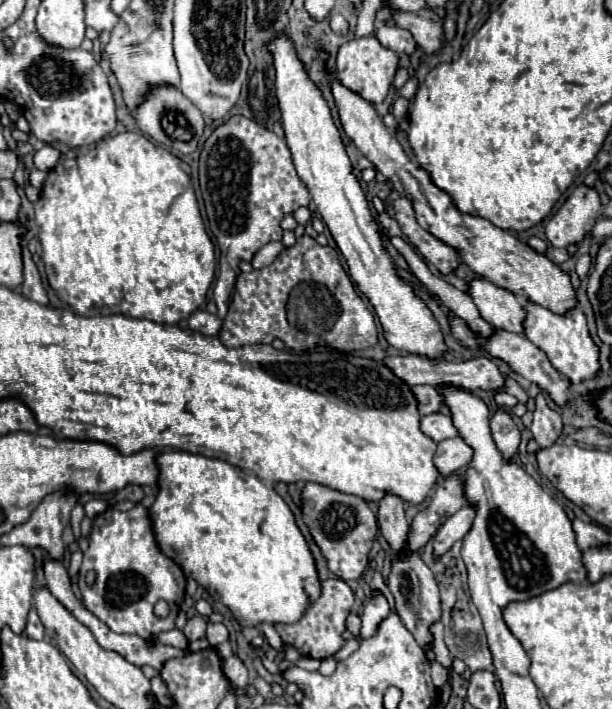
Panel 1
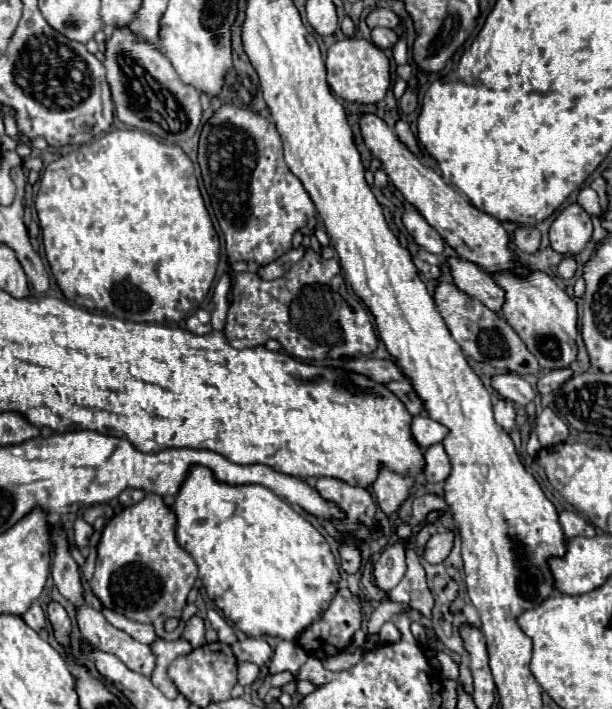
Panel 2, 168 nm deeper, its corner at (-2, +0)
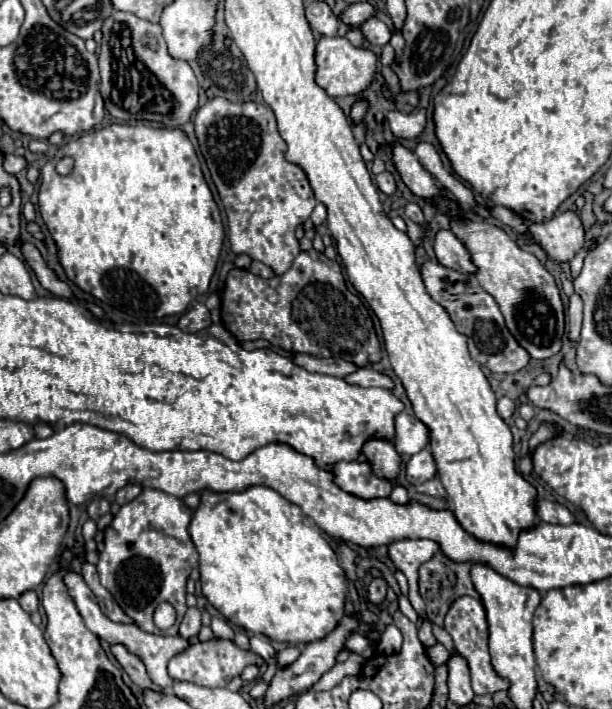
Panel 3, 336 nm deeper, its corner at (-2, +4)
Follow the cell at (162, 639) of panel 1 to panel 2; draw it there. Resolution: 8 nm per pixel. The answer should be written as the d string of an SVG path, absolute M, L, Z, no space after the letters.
M106 608L102 610L102 614L106 616L106 620L108 620L112 626L116 626L116 628L120 628L120 630L128 632L128 634L130 634L134 640L138 640L138 642L152 644L152 642L160 640L160 638L156 636L156 632L154 632L152 624L140 624L140 622L132 622L132 620L128 620L128 618L124 618L124 616L120 616L120 614L112 612L112 610L106 610Z

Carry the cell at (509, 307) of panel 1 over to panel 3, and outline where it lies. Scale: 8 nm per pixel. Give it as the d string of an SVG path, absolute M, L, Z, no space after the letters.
M440 230L434 238L434 252L442 266L452 268L456 272L474 274L476 266L470 262L470 254L464 248L462 240L458 240L450 230Z

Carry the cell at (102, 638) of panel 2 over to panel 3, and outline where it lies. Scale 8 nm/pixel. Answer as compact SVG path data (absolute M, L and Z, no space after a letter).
M114 644L112 646L112 654L116 656L116 660L120 662L120 666L126 670L126 674L132 678L132 682L140 688L140 690L148 690L152 688L154 692L164 692L164 688L156 688L156 684L152 684L152 680L146 674L146 666L142 664L142 660L134 654L130 654L124 646Z

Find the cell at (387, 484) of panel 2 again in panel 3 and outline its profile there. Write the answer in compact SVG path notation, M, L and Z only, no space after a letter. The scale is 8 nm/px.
M368 438L364 442L362 454L368 462L372 462L372 468L378 476L394 480L400 470L400 456L390 440L384 438Z

